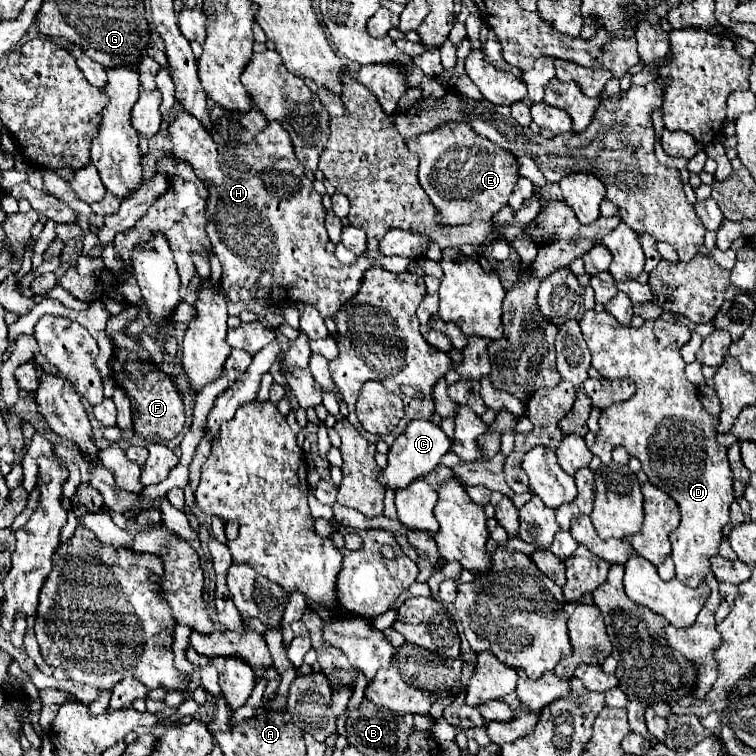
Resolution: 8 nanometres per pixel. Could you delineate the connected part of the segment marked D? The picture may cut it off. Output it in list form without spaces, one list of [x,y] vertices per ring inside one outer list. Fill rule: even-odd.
[[[586,310],[580,318],[580,330],[592,354],[592,366],[604,376],[628,376],[636,384],[636,394],[620,404],[612,404],[600,414],[600,432],[592,446],[592,454],[598,456],[604,464],[612,458],[614,446],[624,446],[630,456],[636,456],[642,462],[642,470],[648,476],[648,482],[668,492],[676,500],[682,512],[682,520],[678,528],[670,534],[672,544],[672,560],[676,564],[676,578],[690,588],[696,588],[704,582],[710,570],[710,556],[716,556],[720,544],[724,540],[722,530],[730,520],[730,504],[734,502],[732,492],[732,472],[726,458],[726,446],[716,442],[716,426],[718,420],[710,418],[704,410],[698,390],[684,376],[684,360],[680,356],[680,348],[690,340],[690,330],[684,324],[666,322],[662,318],[644,322],[640,328],[624,328],[616,324],[616,318],[608,316],[608,312]]]

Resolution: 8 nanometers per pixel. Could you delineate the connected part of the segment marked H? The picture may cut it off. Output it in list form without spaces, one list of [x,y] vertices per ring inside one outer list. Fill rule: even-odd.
[[[178,112],[174,120],[168,124],[168,138],[172,142],[172,154],[178,156],[180,160],[186,160],[194,166],[196,176],[210,186],[210,198],[208,198],[208,236],[214,248],[214,254],[218,256],[222,264],[222,278],[220,284],[228,294],[230,302],[242,300],[256,300],[256,298],[266,298],[266,300],[276,296],[278,300],[288,298],[288,300],[300,300],[314,304],[320,314],[334,316],[338,308],[350,300],[362,284],[362,274],[366,268],[379,265],[394,273],[405,272],[411,260],[398,256],[382,257],[381,260],[374,261],[369,258],[358,258],[354,264],[346,266],[336,260],[334,254],[326,252],[328,243],[328,232],[324,226],[324,206],[322,206],[322,196],[314,190],[312,182],[304,176],[304,166],[296,160],[296,152],[292,148],[292,138],[288,132],[284,132],[280,122],[270,122],[250,144],[230,148],[226,150],[224,146],[216,144],[210,134],[204,130],[204,126],[190,116],[188,112]]]

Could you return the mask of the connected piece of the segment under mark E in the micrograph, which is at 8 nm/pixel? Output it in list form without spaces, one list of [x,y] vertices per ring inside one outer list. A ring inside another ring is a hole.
[[[442,126],[434,132],[420,134],[408,142],[408,148],[418,154],[420,168],[418,178],[422,180],[422,188],[428,194],[430,202],[440,212],[440,224],[470,224],[470,222],[492,222],[494,214],[508,204],[508,196],[514,190],[518,180],[518,164],[506,158],[498,158],[494,154],[494,144],[484,136],[474,134],[470,126]]]

